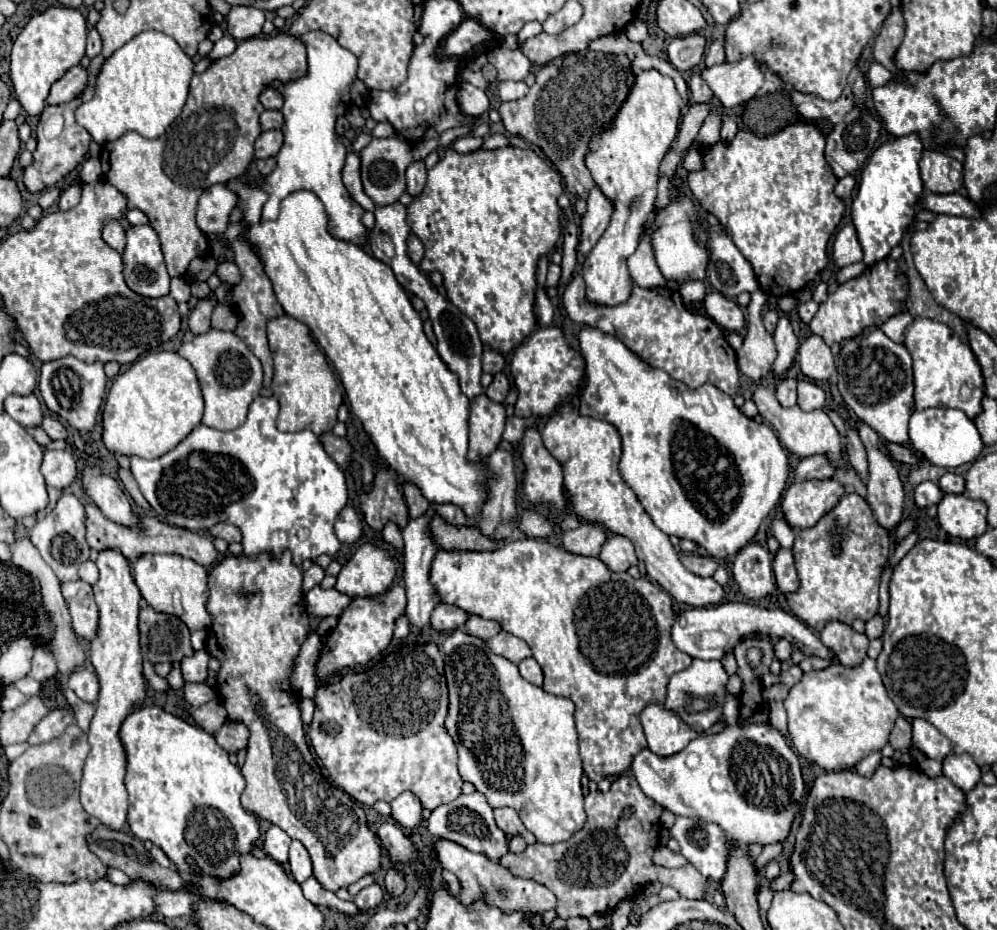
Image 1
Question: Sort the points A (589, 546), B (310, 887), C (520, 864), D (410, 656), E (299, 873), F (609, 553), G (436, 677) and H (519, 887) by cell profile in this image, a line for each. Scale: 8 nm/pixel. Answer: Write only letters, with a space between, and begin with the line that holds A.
A
B
C
D G
E
F
H

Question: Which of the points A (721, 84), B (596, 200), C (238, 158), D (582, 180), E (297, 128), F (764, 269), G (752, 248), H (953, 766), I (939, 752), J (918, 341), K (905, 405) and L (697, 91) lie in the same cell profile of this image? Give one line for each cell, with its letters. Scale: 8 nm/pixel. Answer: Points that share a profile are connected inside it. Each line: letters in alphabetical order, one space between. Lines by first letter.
A
B
C
D
E
F G
H
I
J
K
L

